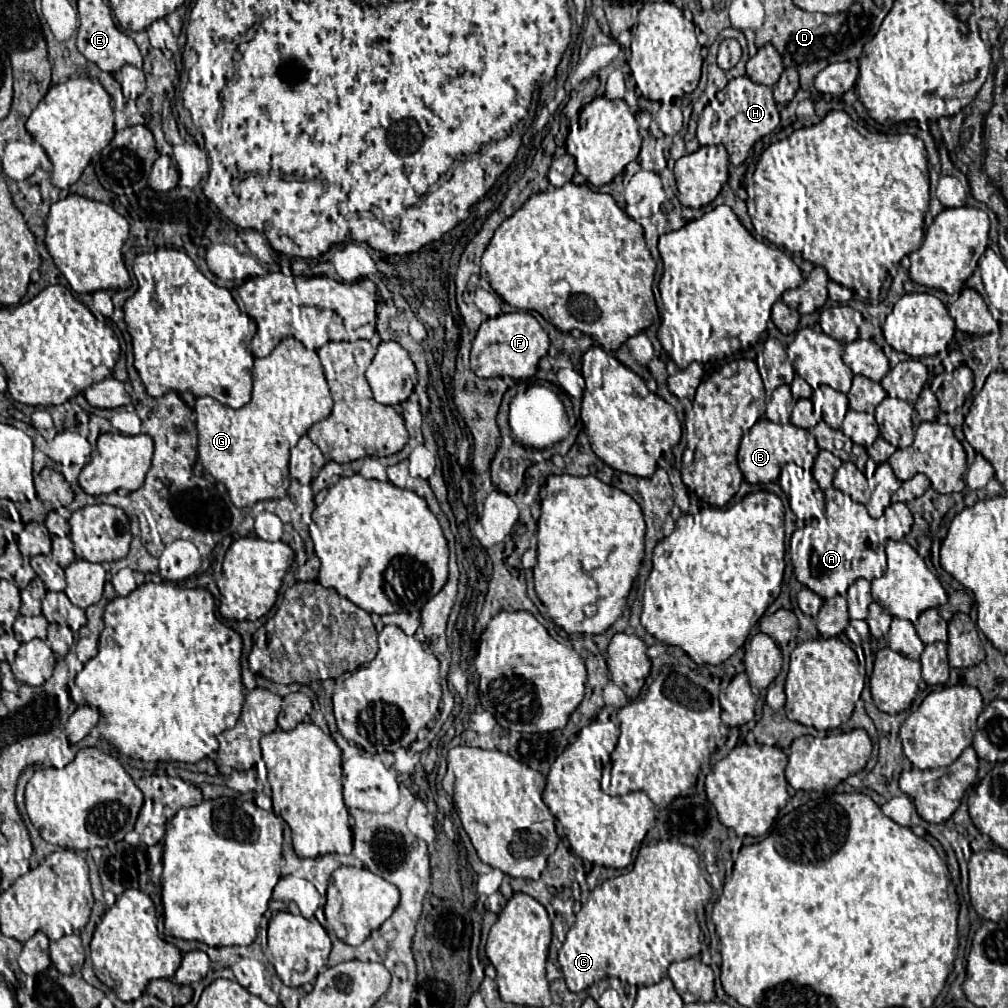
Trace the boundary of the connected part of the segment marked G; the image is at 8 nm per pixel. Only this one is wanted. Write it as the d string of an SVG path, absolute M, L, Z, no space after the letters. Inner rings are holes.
M294 337L282 339L268 357L254 359L252 375L252 399L242 409L230 409L212 397L198 397L194 405L198 431L198 459L204 465L206 473L210 473L216 481L226 485L230 499L236 507L252 507L258 501L286 497L290 487L288 459L292 447L296 447L298 439L304 437L314 423L326 419L332 413L332 397L322 373L320 359L316 351L308 351Z

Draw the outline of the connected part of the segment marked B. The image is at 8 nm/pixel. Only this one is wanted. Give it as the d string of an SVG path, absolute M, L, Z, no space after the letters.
M760 419L742 439L740 449L738 449L738 467L744 475L744 479L752 485L760 485L760 483L770 483L776 481L780 475L780 469L784 465L784 447L800 447L800 457L806 455L806 431L784 431L784 425L774 425L768 419Z

